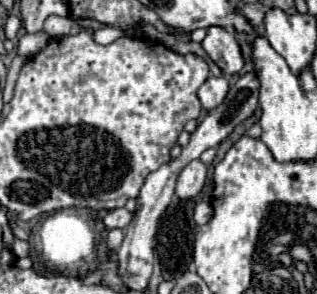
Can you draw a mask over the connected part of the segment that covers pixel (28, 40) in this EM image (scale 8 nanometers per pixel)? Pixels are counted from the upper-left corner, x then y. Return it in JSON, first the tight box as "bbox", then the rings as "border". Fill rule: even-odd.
{"bbox":[18,33,50,57],"border":[[[34,33],[34,35],[24,35],[20,41],[18,41],[18,53],[24,55],[24,57],[34,57],[38,51],[42,51],[48,43],[50,43],[50,35],[48,33]]]}

